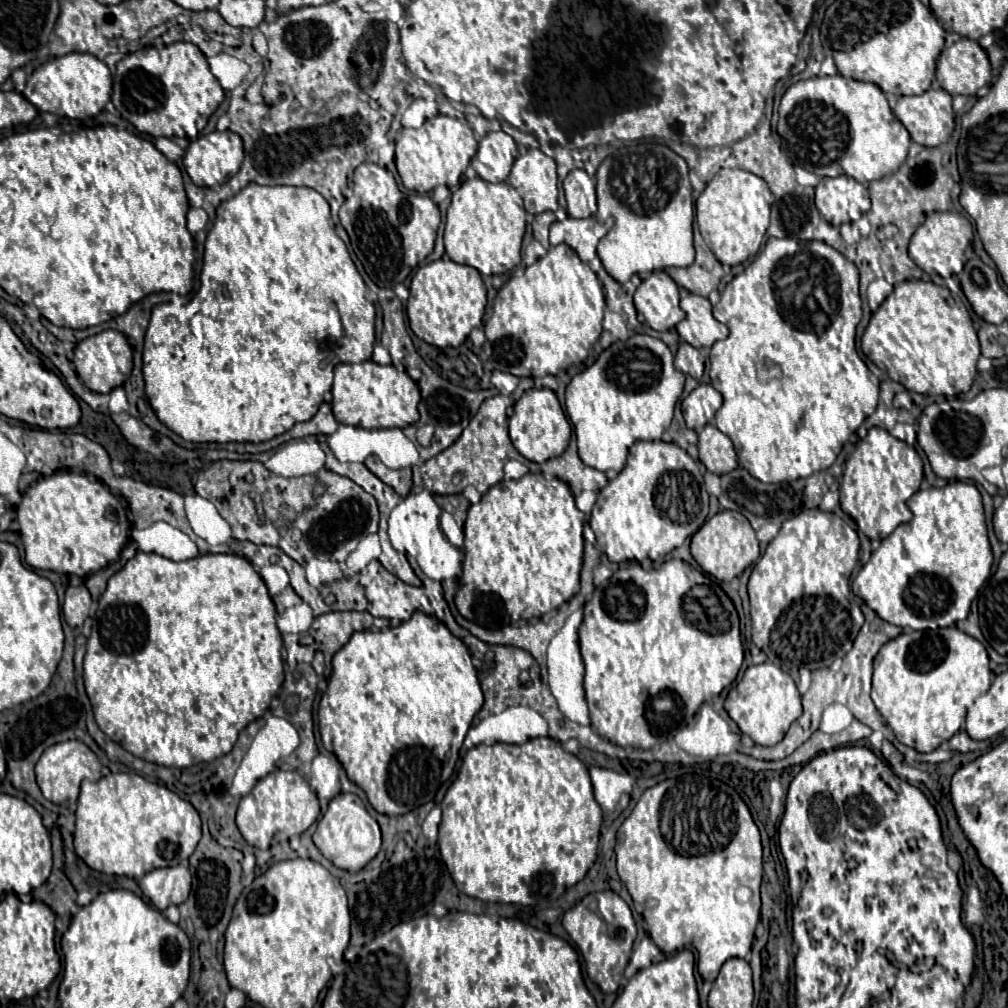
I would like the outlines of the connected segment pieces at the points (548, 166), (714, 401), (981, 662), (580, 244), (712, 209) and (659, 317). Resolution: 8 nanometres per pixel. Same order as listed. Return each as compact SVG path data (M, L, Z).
M530 148L512 164L510 184L524 196L524 208L530 214L540 214L558 208L557 165L542 150Z
M700 384L682 400L682 412L686 426L700 432L706 424L712 422L716 410L722 406L722 394L710 384Z
M956 626L928 632L906 630L898 638L888 640L874 658L872 700L902 744L916 748L918 752L932 752L962 728L968 700L984 694L990 688L990 684L992 670L988 652L976 638L968 636Z
M566 218L562 222L554 222L550 228L550 244L568 244L570 248L576 250L582 262L590 262L596 258L596 246L598 238L594 234L594 222L588 220L576 220L576 218Z
M722 168L704 188L694 202L695 216L700 234L712 248L714 256L728 266L752 260L762 244L762 238L770 225L774 196L768 184L746 170Z
M652 272L636 288L634 304L644 322L654 330L670 330L682 318L684 312L678 306L678 286L666 272Z

